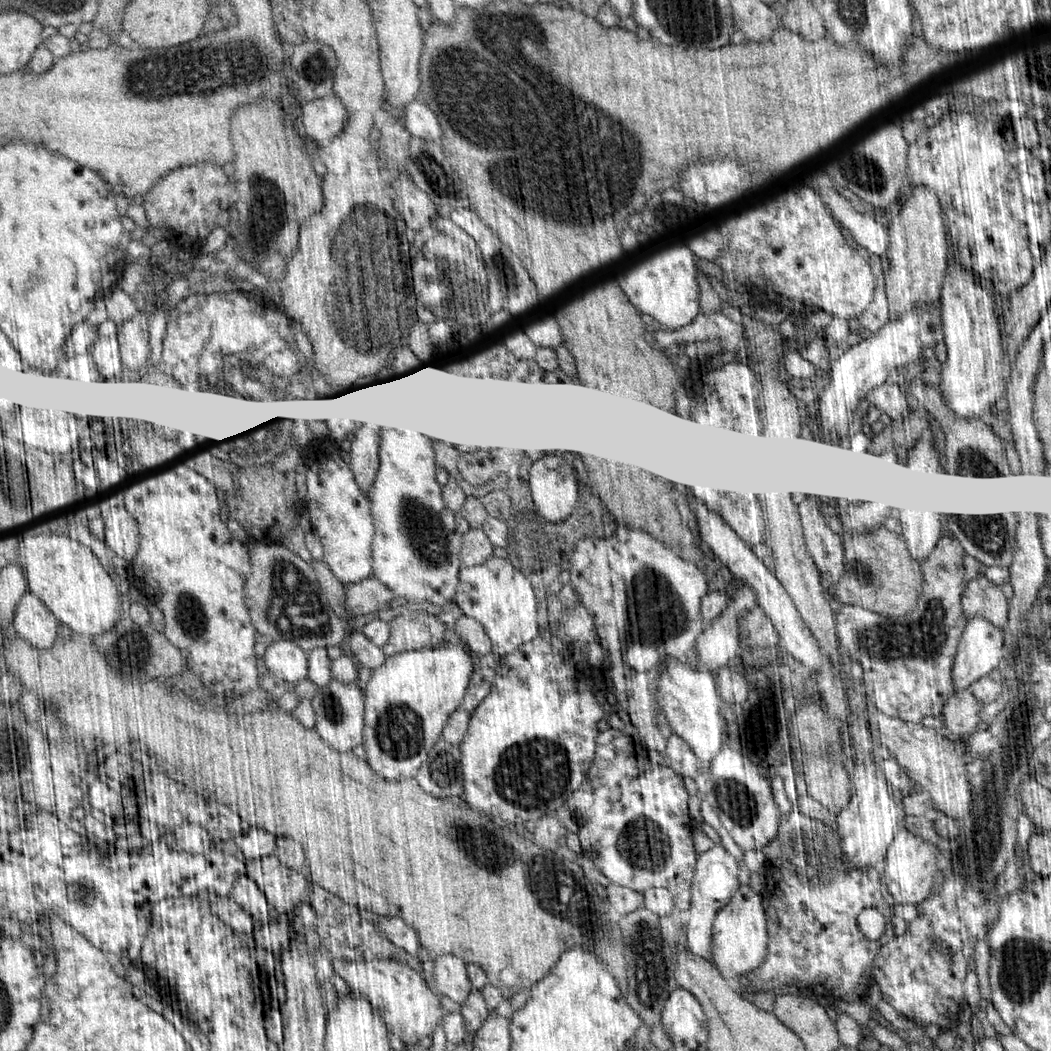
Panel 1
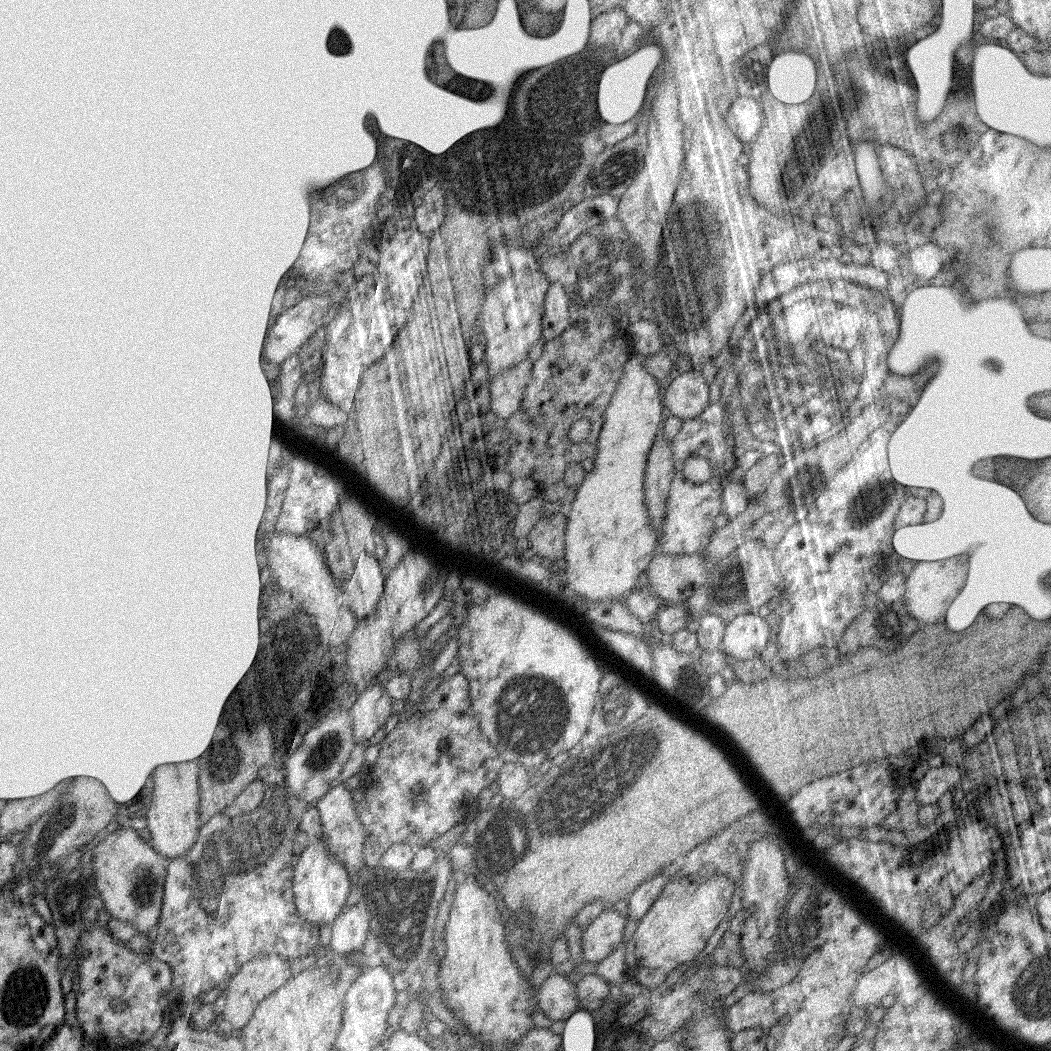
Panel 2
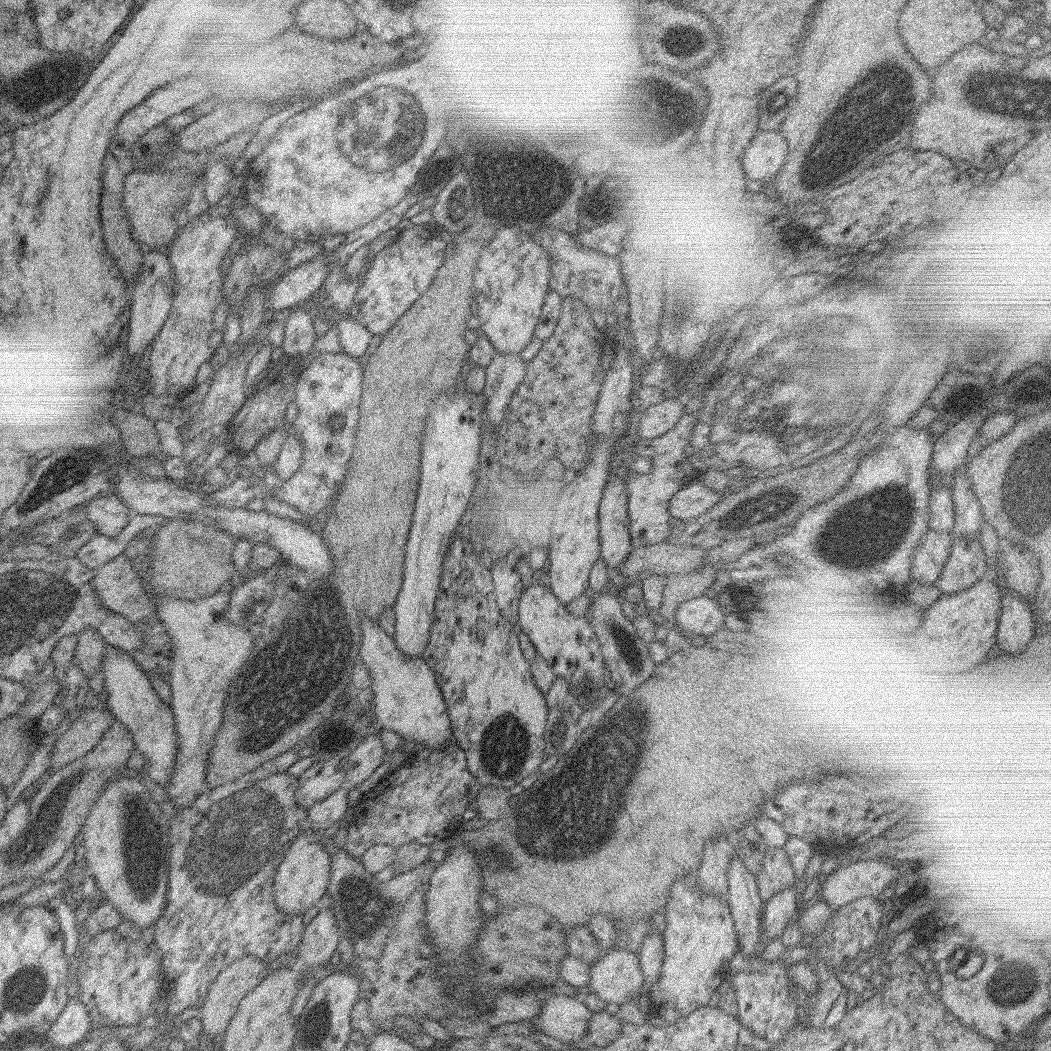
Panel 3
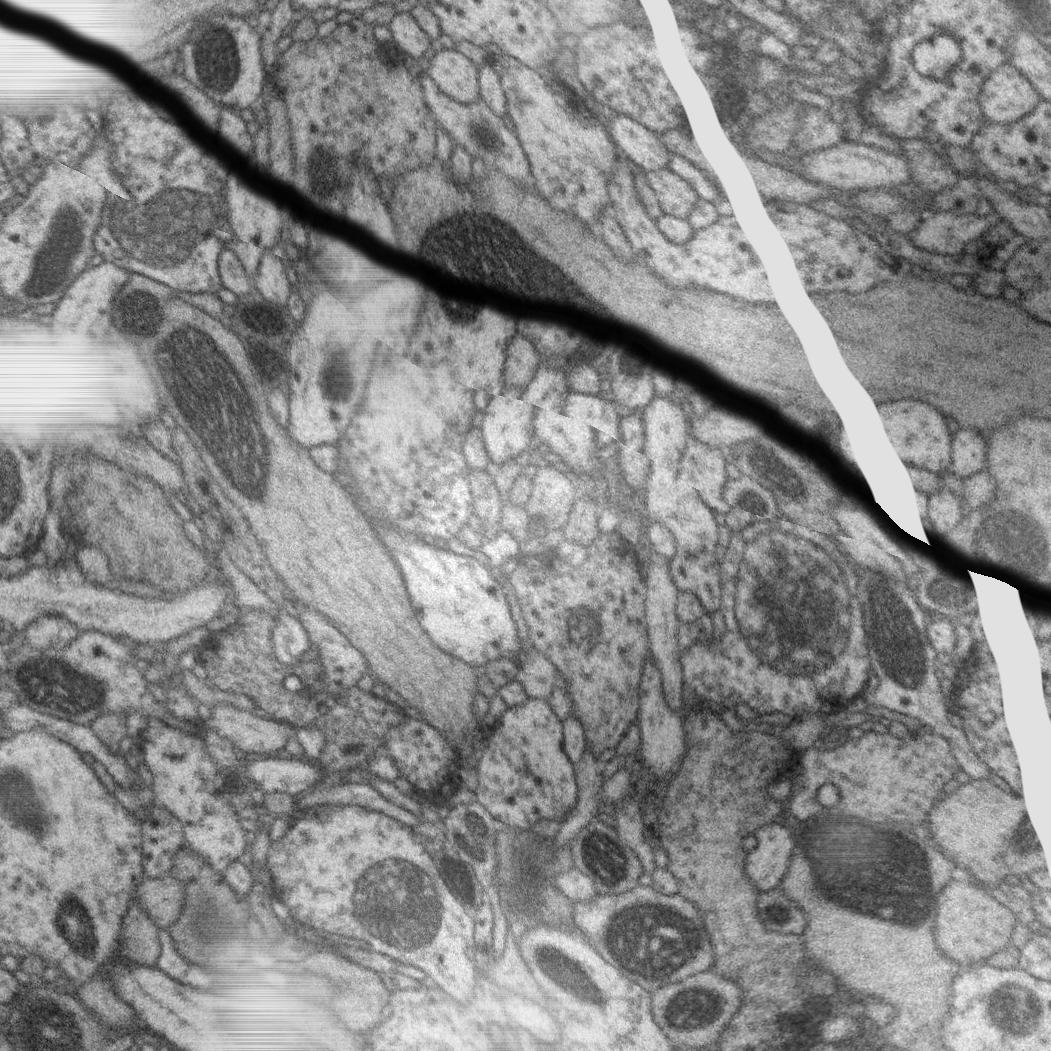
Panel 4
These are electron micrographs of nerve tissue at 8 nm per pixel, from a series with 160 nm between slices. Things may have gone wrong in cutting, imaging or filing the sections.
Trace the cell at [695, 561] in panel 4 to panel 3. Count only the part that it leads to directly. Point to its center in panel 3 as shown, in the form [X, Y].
[650, 493]

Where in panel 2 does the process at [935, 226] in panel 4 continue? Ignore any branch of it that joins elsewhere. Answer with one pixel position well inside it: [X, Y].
[938, 781]

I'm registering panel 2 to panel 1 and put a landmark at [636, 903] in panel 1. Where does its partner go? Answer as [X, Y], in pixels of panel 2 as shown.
[423, 867]

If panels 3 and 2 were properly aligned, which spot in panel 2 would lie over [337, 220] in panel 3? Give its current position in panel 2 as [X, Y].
[301, 279]

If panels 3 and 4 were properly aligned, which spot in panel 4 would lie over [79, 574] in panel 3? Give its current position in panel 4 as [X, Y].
[29, 512]

